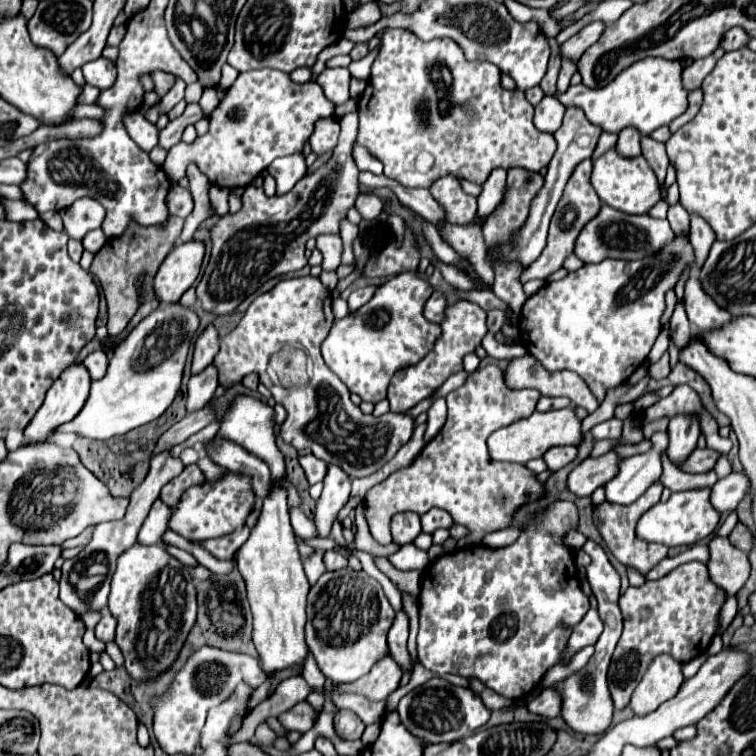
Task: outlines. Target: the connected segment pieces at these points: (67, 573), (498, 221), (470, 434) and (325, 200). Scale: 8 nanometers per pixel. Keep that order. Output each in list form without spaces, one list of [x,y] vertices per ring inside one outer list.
[[[162,453],[152,457],[150,461],[150,469],[146,479],[132,491],[130,495],[130,505],[126,509],[126,515],[118,521],[106,521],[106,523],[98,523],[94,529],[94,535],[90,539],[90,543],[72,559],[64,561],[62,565],[62,579],[60,579],[60,599],[64,605],[68,605],[76,615],[84,615],[88,611],[96,611],[102,613],[106,609],[108,603],[108,591],[110,591],[110,581],[112,575],[116,571],[116,559],[136,543],[138,531],[152,507],[152,503],[160,497],[162,487],[182,471],[182,461],[180,459],[172,459],[170,453]]]
[[[512,167],[508,171],[508,193],[498,211],[482,227],[486,249],[494,251],[500,243],[508,243],[512,233],[526,223],[530,215],[530,203],[544,187],[544,175],[526,171],[522,167]]]
[[[486,365],[486,367],[480,367],[478,371],[470,373],[466,383],[446,397],[448,419],[446,419],[442,431],[422,449],[422,453],[408,467],[396,471],[384,483],[380,483],[372,491],[368,491],[368,495],[366,495],[366,519],[370,525],[372,537],[380,545],[390,545],[392,543],[390,519],[394,513],[416,511],[418,515],[422,515],[432,507],[446,509],[456,523],[470,529],[470,535],[466,539],[462,539],[458,547],[464,547],[470,543],[480,543],[486,533],[508,527],[510,517],[518,505],[532,501],[532,499],[542,495],[542,483],[538,483],[534,479],[534,473],[528,471],[524,465],[500,463],[500,461],[490,459],[490,453],[486,449],[488,447],[486,445],[486,433],[494,433],[496,429],[506,427],[506,415],[532,415],[538,399],[540,399],[540,395],[534,389],[510,391],[504,385],[502,371],[496,365]]]
[[[358,111],[340,117],[340,143],[334,149],[328,165],[302,177],[294,191],[278,197],[266,197],[262,187],[248,185],[242,195],[242,209],[232,215],[220,217],[212,229],[212,257],[196,287],[202,309],[216,315],[232,313],[250,293],[276,275],[302,269],[308,259],[304,257],[306,241],[320,233],[340,233],[340,221],[346,219],[350,207],[358,197],[358,167],[352,155]]]

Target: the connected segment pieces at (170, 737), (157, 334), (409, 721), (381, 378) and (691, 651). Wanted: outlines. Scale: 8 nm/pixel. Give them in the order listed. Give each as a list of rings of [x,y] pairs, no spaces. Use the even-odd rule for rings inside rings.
[[[214,647],[198,649],[188,659],[184,669],[178,673],[174,685],[170,687],[168,697],[152,701],[154,735],[160,743],[160,747],[168,755],[198,753],[198,739],[200,739],[200,731],[204,727],[208,709],[218,705],[226,695],[230,695],[230,689],[234,689],[240,681],[246,681],[252,687],[258,687],[266,681],[266,673],[260,667],[258,659],[254,659],[250,655],[242,655],[242,653],[218,651]]]
[[[162,305],[158,311],[150,313],[116,347],[106,375],[92,381],[82,411],[70,423],[56,427],[54,433],[74,433],[78,437],[106,441],[158,419],[170,407],[180,389],[186,355],[196,337],[198,325],[198,315],[180,305]]]
[[[440,677],[426,681],[424,685],[406,693],[398,703],[398,713],[406,729],[426,743],[452,743],[468,737],[472,731],[482,727],[490,719],[490,711],[482,699],[466,687],[456,687]]]
[[[406,271],[386,281],[376,291],[376,295],[366,305],[362,305],[356,313],[348,313],[344,319],[336,319],[332,323],[332,329],[322,343],[322,357],[326,365],[342,379],[342,383],[352,393],[360,395],[362,401],[378,403],[380,399],[384,399],[394,371],[418,363],[418,359],[422,359],[430,351],[430,345],[434,345],[434,339],[438,339],[440,325],[426,321],[422,315],[422,307],[430,295],[432,295],[432,287],[428,285],[428,281],[416,277],[414,271]]]
[[[690,561],[666,577],[646,581],[642,587],[628,587],[620,597],[624,631],[612,655],[608,669],[608,687],[616,709],[630,703],[630,695],[648,671],[654,657],[666,653],[678,663],[686,663],[704,653],[712,637],[720,631],[720,611],[726,601],[726,591],[710,581],[708,567],[700,561]]]

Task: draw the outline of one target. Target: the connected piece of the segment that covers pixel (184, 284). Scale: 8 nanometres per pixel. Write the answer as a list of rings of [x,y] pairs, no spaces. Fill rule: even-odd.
[[[186,241],[168,253],[154,277],[154,291],[162,303],[178,301],[192,287],[200,273],[204,253],[206,247],[202,241]]]

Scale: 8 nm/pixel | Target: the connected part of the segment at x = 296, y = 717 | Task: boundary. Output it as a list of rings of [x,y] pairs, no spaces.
[[[306,701],[297,703],[292,709],[280,714],[277,719],[288,730],[305,733],[315,723],[316,712]]]

